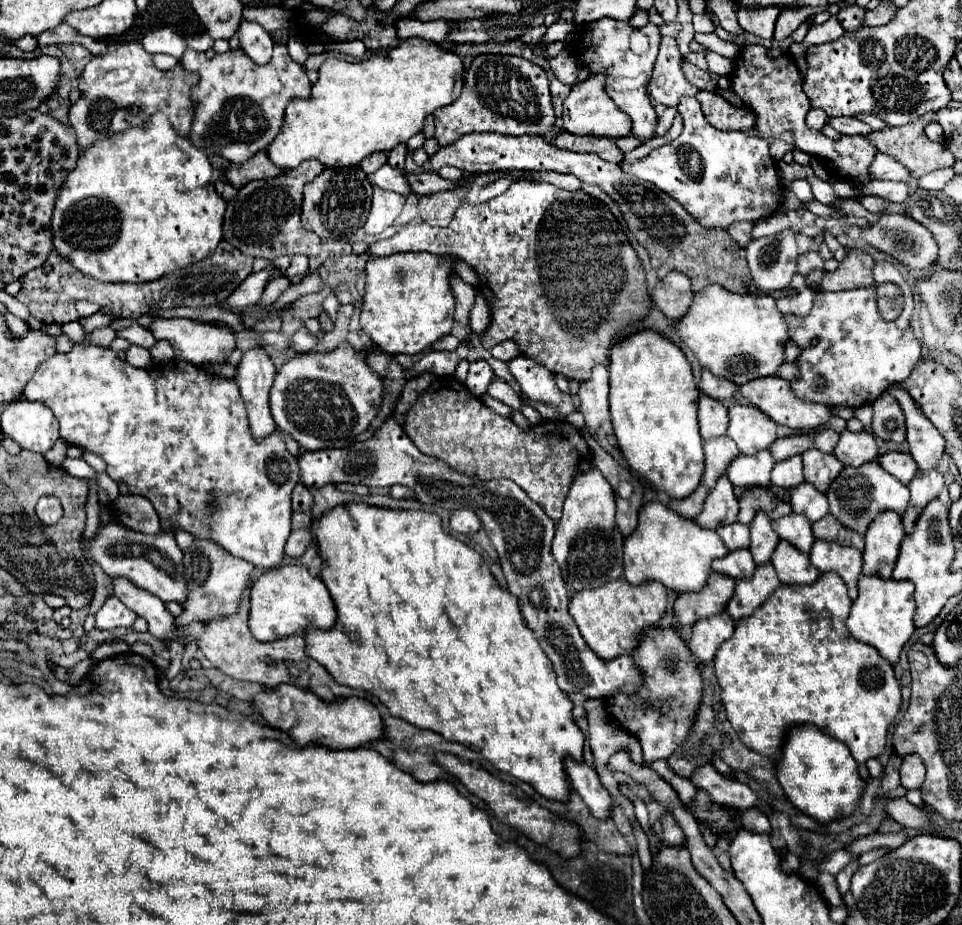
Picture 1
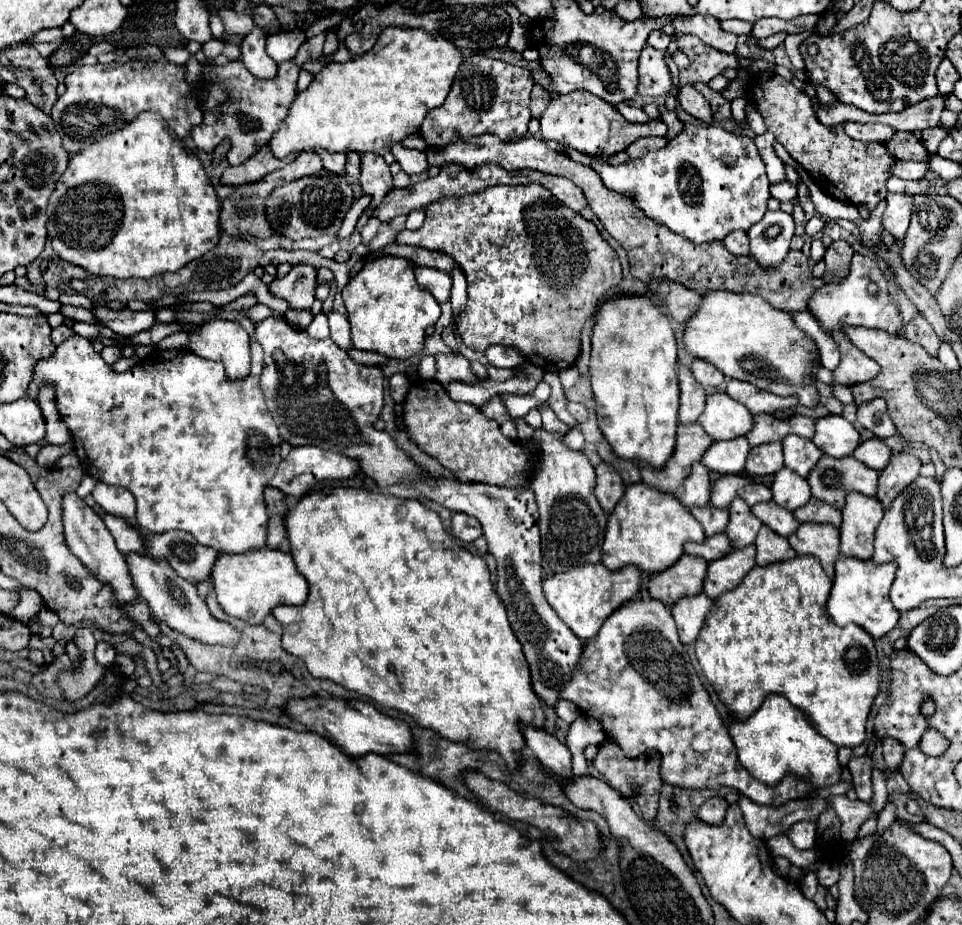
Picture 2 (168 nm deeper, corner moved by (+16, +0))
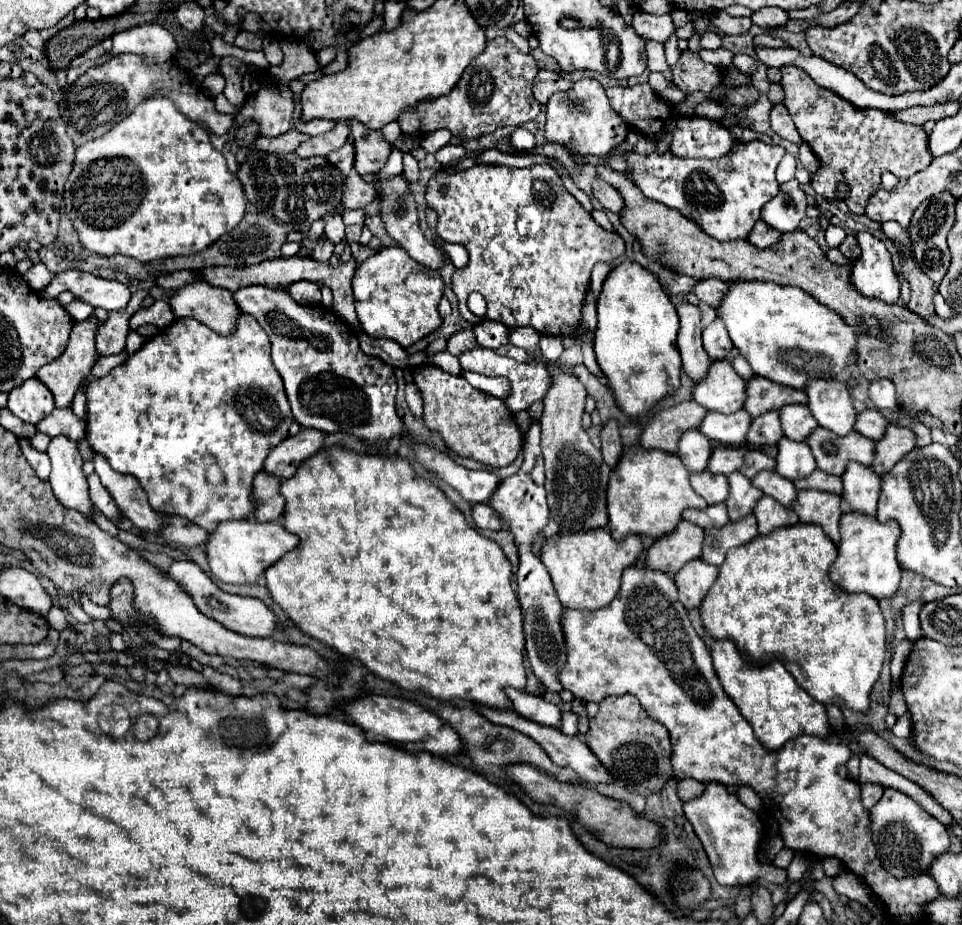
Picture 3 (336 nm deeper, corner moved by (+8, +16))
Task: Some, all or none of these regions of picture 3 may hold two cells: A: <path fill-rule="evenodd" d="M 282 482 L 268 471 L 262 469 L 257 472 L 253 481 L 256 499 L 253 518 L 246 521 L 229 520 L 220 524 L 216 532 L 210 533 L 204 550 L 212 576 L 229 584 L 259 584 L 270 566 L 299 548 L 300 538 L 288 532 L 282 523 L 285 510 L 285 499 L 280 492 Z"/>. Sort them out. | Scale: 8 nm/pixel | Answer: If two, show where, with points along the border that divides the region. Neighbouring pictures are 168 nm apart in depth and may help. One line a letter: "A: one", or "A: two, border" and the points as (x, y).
A: two, border (253, 518), (260, 522), (281, 522)

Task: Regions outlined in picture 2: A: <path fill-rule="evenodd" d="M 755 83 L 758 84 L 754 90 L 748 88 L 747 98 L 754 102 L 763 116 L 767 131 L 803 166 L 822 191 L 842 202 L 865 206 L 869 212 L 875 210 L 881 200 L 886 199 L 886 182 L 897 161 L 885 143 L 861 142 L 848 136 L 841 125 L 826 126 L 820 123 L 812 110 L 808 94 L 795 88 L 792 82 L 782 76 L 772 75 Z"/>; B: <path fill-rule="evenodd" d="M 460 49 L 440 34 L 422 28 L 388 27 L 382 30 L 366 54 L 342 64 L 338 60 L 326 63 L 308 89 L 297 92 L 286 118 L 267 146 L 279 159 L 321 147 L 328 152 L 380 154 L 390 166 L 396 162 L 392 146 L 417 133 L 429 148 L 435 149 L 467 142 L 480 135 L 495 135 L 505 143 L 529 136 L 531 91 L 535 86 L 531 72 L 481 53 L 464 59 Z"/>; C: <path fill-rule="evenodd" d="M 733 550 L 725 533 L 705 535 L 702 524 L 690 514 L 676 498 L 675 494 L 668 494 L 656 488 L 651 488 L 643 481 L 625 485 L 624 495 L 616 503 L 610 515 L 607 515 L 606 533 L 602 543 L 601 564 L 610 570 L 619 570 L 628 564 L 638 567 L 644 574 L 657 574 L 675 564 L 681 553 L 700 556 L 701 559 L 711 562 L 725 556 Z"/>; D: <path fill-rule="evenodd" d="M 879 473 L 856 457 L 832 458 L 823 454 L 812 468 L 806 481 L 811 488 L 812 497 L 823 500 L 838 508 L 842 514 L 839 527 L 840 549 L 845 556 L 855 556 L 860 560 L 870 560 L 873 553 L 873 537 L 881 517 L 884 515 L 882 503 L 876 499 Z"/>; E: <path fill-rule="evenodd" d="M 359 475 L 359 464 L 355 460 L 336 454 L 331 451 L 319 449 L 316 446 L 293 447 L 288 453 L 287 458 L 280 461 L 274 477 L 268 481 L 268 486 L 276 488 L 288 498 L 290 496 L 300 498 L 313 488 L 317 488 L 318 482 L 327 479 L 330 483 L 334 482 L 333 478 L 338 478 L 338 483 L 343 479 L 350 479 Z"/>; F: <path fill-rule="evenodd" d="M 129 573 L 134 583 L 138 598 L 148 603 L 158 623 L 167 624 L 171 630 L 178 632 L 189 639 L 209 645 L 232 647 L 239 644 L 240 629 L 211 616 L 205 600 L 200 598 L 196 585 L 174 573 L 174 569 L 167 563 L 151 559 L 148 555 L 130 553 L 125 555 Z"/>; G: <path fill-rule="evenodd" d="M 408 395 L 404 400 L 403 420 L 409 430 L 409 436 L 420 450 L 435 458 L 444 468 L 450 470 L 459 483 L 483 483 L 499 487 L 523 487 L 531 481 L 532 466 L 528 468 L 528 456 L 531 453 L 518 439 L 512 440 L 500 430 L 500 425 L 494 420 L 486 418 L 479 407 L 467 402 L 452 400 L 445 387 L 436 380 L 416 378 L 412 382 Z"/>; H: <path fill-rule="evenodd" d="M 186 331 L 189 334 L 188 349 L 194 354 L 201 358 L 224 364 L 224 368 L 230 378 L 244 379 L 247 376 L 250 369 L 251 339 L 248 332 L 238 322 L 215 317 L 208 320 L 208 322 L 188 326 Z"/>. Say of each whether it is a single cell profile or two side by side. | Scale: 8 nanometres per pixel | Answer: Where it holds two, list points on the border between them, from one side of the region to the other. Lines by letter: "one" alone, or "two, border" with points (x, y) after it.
A: one
B: two, border (463, 58), (445, 100), (438, 107), (430, 109), (425, 114), (421, 121), (419, 132)
C: two, border (706, 535), (700, 541), (689, 539), (682, 546), (684, 552)
D: two, border (874, 497), (852, 490), (845, 497), (841, 511)
E: one
F: one
G: one
H: one

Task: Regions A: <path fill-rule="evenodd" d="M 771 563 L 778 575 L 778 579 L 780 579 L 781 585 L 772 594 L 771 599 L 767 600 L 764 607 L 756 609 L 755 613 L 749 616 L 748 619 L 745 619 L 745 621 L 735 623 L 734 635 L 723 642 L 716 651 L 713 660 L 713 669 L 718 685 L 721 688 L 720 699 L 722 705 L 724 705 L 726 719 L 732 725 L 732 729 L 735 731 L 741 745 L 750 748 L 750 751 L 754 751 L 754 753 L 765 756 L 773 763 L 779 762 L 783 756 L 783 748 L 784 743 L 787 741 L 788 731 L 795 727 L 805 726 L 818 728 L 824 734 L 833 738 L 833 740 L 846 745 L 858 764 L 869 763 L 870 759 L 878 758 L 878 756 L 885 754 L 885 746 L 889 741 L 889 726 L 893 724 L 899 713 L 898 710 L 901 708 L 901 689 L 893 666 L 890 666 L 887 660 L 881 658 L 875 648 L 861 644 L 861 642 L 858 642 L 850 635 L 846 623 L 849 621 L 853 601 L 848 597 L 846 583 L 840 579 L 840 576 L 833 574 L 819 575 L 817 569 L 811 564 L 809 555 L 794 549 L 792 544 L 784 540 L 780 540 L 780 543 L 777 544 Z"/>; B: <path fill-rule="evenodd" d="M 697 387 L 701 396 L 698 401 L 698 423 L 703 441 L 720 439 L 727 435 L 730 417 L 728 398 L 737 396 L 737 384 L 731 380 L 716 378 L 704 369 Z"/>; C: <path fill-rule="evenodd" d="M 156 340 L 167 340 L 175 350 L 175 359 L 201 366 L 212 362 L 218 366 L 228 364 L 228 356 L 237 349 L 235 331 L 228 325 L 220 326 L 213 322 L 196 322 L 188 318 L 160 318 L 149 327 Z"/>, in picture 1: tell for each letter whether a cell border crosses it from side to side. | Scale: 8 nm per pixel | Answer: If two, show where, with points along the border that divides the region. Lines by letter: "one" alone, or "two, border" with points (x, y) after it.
A: two, border (819, 575), (814, 583), (807, 583), (802, 586), (781, 584)
B: two, border (701, 395), (705, 394), (710, 398), (725, 403)
C: one

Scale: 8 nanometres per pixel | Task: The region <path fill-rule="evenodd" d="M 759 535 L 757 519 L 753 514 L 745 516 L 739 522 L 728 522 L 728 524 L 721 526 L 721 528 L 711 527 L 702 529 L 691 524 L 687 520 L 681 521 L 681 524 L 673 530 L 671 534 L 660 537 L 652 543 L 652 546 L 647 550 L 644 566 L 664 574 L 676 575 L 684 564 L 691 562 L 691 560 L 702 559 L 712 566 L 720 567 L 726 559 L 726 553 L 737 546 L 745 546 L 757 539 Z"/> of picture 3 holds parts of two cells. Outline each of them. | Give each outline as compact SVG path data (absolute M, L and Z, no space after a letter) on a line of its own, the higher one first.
M753 514L745 516L739 522L728 522L721 528L704 529L704 547L701 559L712 566L720 567L726 559L726 553L737 546L745 546L759 535L757 519Z
M682 519L671 534L652 543L643 564L650 570L676 575L684 564L701 559L703 547L704 529Z

